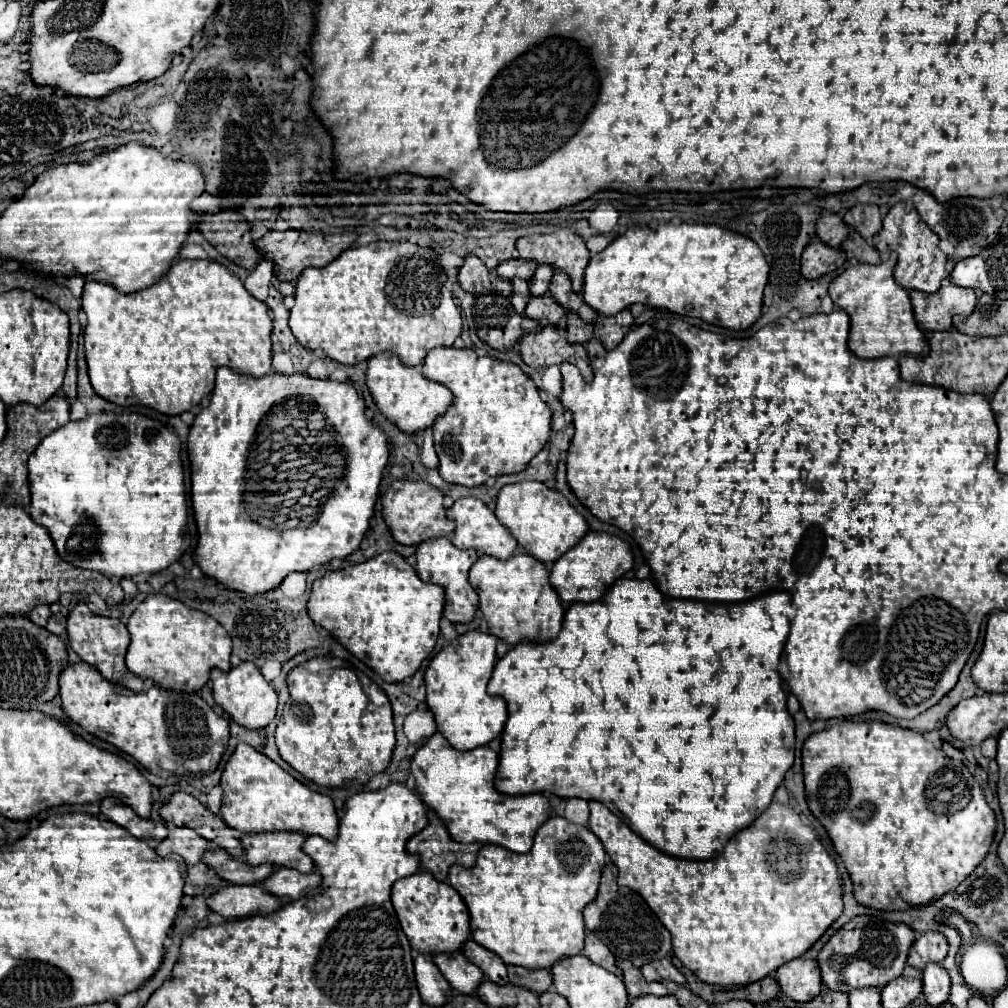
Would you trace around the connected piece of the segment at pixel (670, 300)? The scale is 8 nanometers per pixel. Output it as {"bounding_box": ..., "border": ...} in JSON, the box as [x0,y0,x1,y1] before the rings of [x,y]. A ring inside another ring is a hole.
{"bounding_box":[584,224,768,330],"border":[[[662,224],[656,232],[650,228],[634,226],[606,250],[590,258],[584,276],[584,302],[602,312],[604,316],[614,316],[632,304],[648,304],[652,308],[662,308],[680,316],[702,318],[708,324],[724,326],[728,330],[748,330],[762,312],[762,292],[768,280],[768,264],[760,248],[746,236],[726,232],[712,224]]]}

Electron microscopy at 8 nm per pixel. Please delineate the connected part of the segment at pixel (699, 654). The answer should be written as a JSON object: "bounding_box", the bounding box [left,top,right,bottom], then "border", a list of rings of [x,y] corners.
{"bounding_box":[488,578,794,860],"border":[[[620,578],[614,582],[614,586],[610,588],[610,592],[606,592],[606,596],[598,602],[592,602],[592,604],[572,604],[566,614],[564,614],[564,624],[562,624],[562,630],[560,630],[560,636],[554,640],[554,642],[548,642],[548,644],[516,644],[502,660],[496,662],[496,668],[494,668],[494,674],[488,682],[488,694],[490,696],[500,696],[506,706],[508,706],[508,722],[504,726],[504,732],[502,732],[502,748],[500,748],[500,764],[498,764],[498,770],[496,770],[496,778],[494,778],[494,786],[498,786],[498,790],[502,794],[510,794],[510,796],[516,796],[516,794],[556,794],[560,798],[584,798],[584,800],[596,800],[596,802],[602,802],[606,808],[610,808],[616,816],[620,816],[630,828],[632,832],[636,832],[642,840],[646,840],[648,844],[652,844],[654,848],[658,848],[660,852],[668,854],[668,856],[674,856],[674,858],[686,858],[686,860],[712,860],[712,858],[718,858],[728,842],[728,838],[736,832],[736,830],[742,830],[746,828],[750,822],[754,822],[758,818],[758,814],[762,814],[762,810],[766,810],[772,802],[772,796],[776,792],[776,788],[780,786],[780,782],[784,780],[784,774],[786,770],[792,766],[794,762],[794,720],[792,716],[786,712],[786,694],[782,690],[782,682],[780,682],[780,676],[776,672],[776,666],[780,664],[780,654],[784,650],[784,644],[786,644],[786,638],[788,638],[788,628],[790,628],[790,620],[788,620],[788,614],[786,614],[786,606],[790,602],[790,596],[786,592],[770,592],[770,594],[764,594],[764,596],[758,596],[754,600],[748,600],[748,602],[734,602],[734,604],[706,604],[706,602],[698,602],[698,600],[678,600],[680,608],[672,608],[672,600],[668,596],[662,596],[662,592],[656,588],[656,584],[652,580],[628,580],[628,578]]]}

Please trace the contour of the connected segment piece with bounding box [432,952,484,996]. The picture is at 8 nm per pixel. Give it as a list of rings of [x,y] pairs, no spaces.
[[[450,952],[448,956],[438,954],[438,956],[432,956],[432,962],[440,968],[440,972],[450,982],[450,986],[460,994],[466,994],[466,996],[474,994],[478,984],[484,980],[482,970],[476,964],[470,964],[470,960],[462,956],[462,952]]]

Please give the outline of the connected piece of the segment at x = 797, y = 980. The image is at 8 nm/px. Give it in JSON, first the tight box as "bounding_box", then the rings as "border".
{"bounding_box":[774,958,822,1002],"border":[[[796,958],[780,966],[774,978],[778,980],[782,994],[794,1002],[808,1002],[822,990],[818,962],[808,958]]]}

